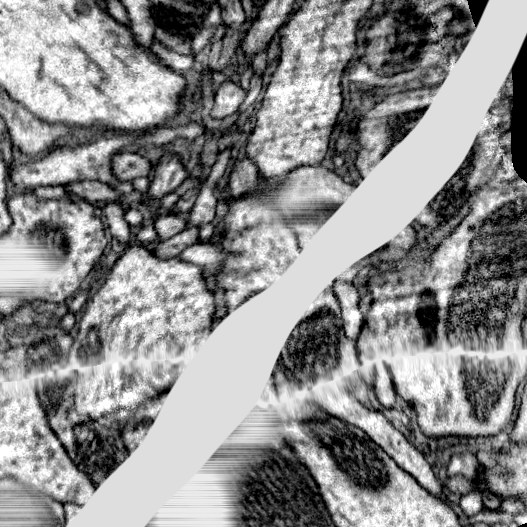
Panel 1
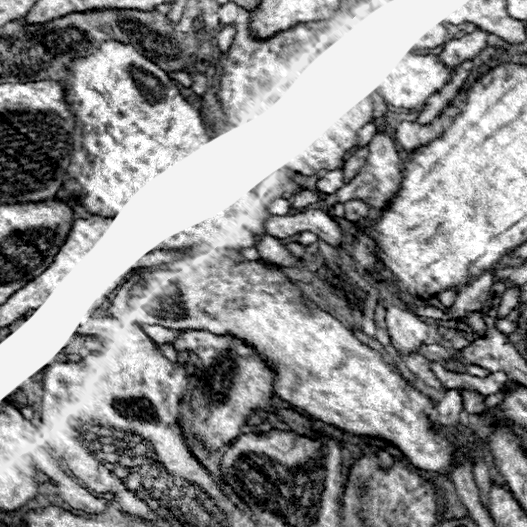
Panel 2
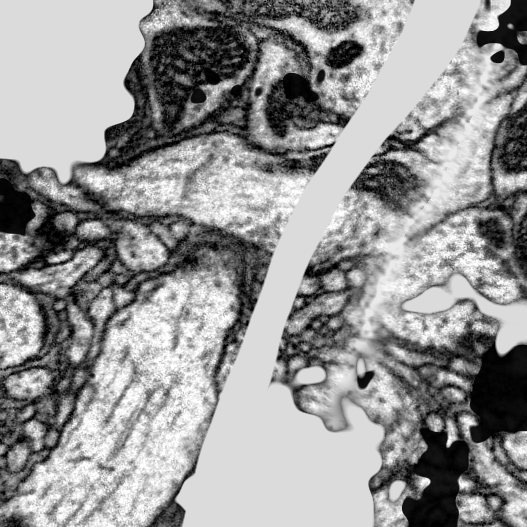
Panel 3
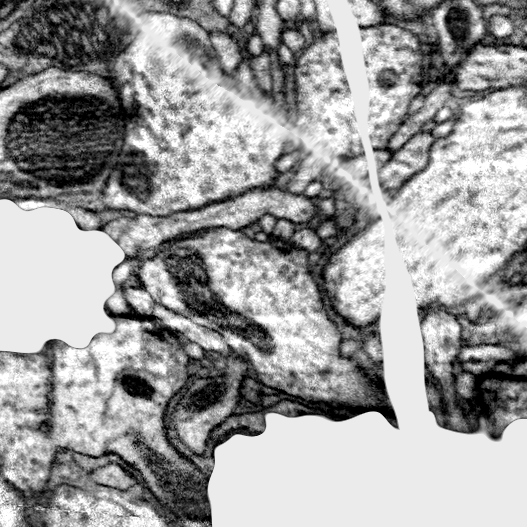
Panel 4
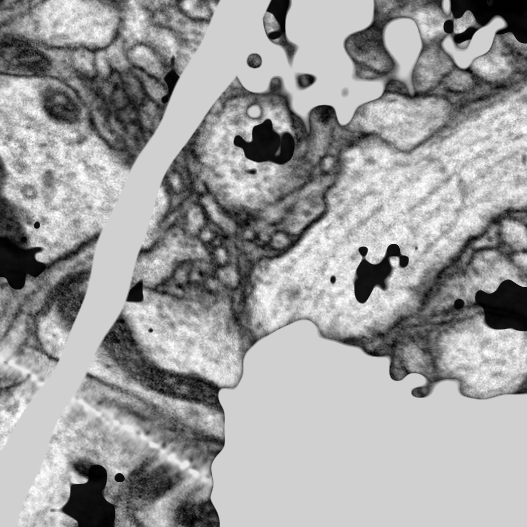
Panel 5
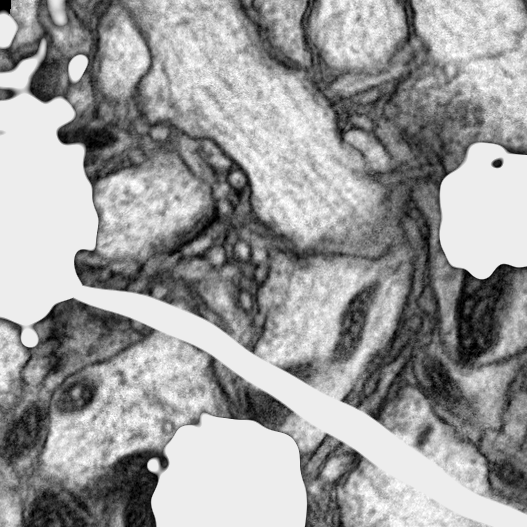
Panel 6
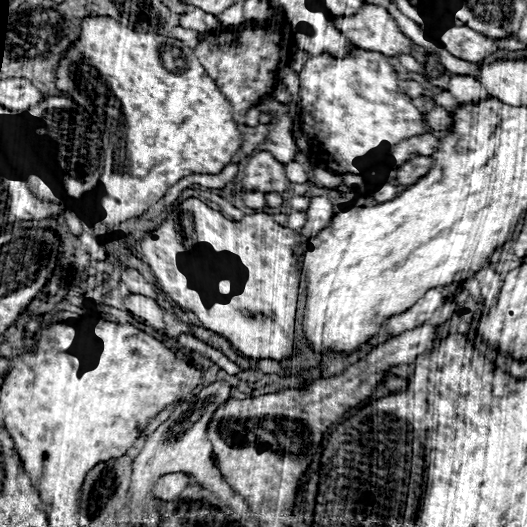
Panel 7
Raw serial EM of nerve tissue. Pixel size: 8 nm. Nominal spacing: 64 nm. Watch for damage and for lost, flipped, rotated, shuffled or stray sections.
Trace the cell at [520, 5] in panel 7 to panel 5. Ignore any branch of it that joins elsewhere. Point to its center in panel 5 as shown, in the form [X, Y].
[370, 44]

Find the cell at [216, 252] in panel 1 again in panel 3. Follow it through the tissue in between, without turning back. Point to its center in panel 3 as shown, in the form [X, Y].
[355, 276]

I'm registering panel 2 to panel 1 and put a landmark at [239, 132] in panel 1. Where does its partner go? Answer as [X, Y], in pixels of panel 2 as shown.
[361, 321]

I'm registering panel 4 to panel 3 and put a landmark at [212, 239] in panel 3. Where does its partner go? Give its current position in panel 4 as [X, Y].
[342, 304]

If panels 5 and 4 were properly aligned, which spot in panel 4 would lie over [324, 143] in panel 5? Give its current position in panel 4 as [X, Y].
[447, 94]

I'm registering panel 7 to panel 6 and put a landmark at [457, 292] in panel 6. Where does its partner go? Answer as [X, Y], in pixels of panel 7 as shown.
[280, 413]

